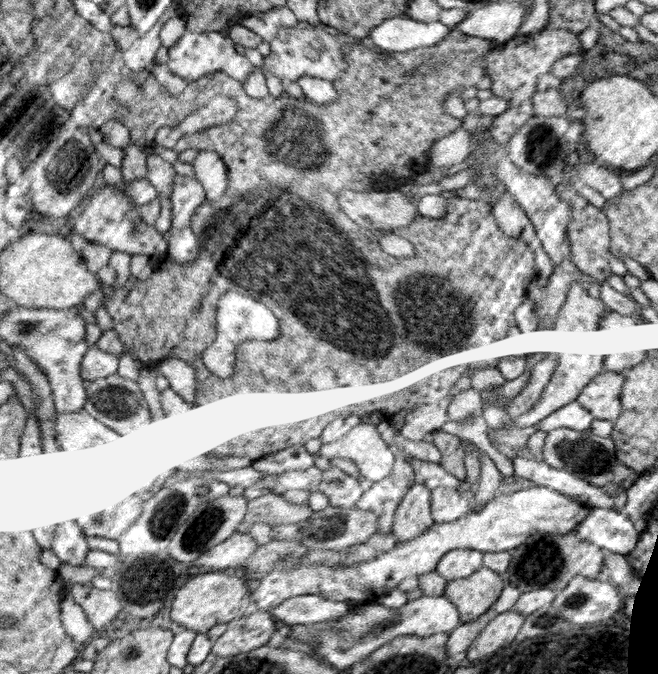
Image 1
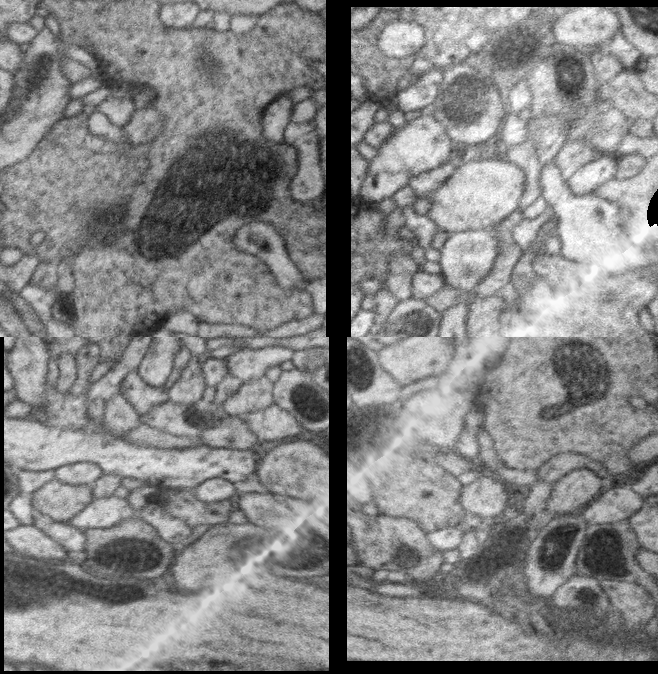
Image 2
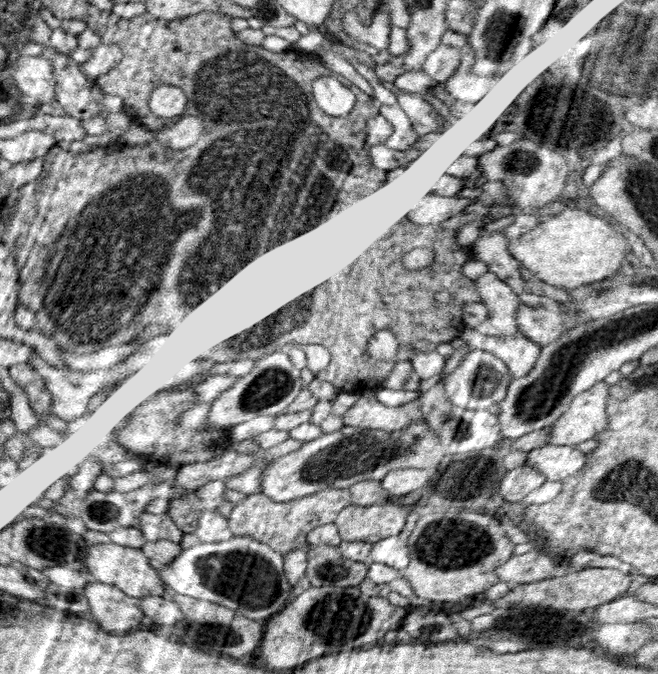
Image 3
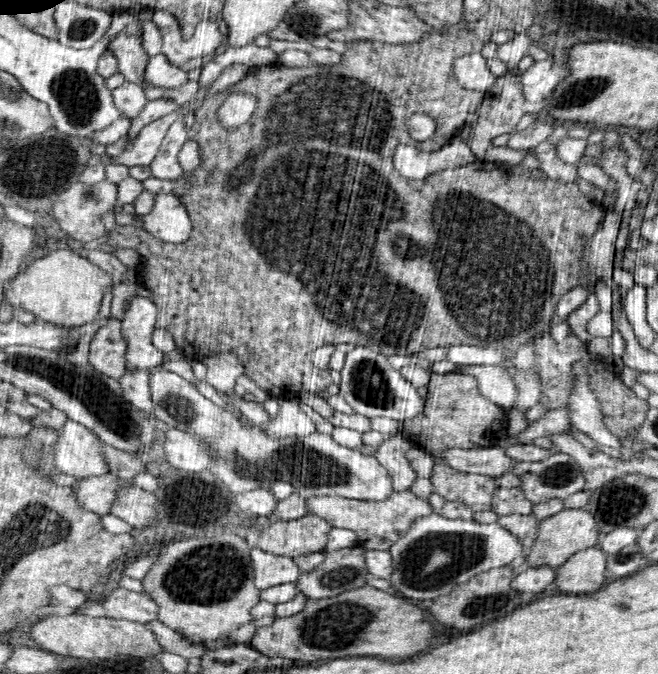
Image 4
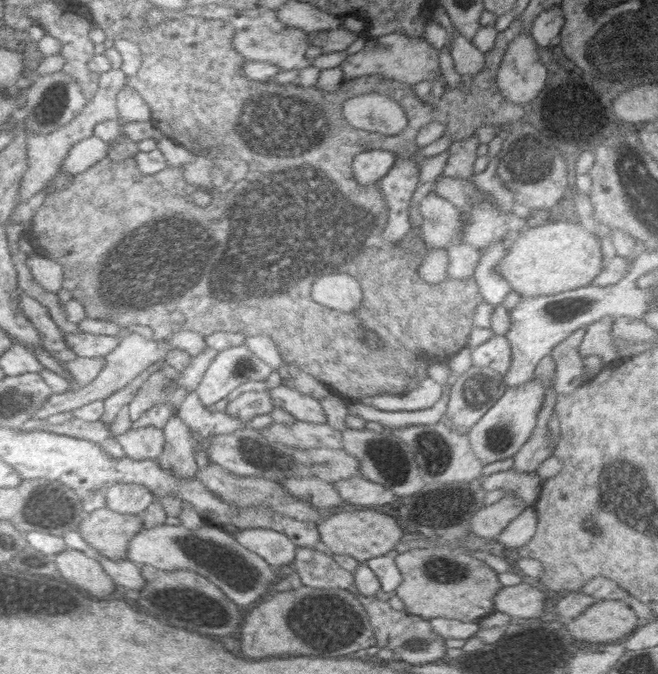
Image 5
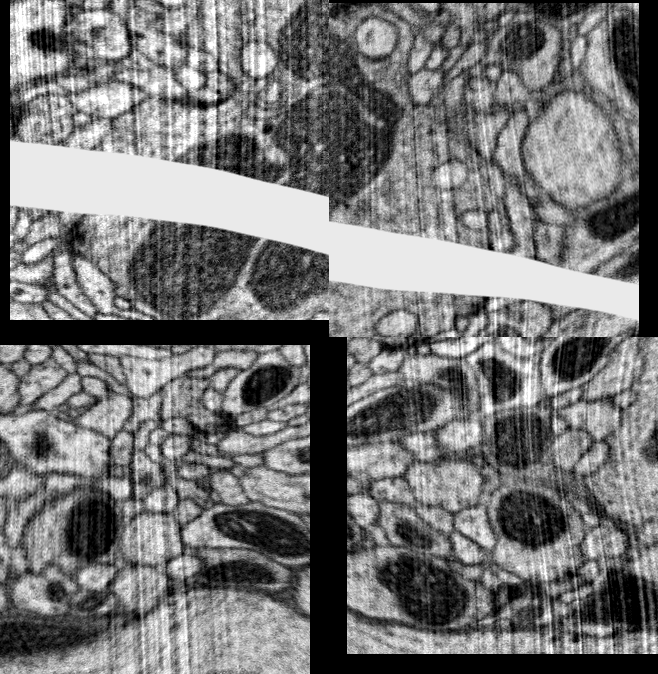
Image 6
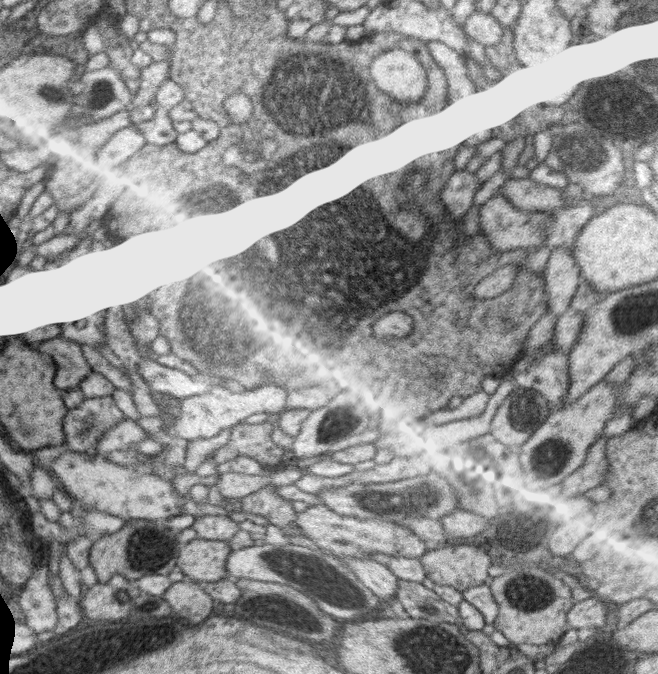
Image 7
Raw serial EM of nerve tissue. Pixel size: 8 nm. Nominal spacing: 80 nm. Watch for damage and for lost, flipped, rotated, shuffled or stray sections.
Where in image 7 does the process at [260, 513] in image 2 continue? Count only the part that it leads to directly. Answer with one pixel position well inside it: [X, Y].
[421, 602]

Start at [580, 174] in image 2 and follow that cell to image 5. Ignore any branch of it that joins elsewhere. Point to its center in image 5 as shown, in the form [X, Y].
[540, 324]

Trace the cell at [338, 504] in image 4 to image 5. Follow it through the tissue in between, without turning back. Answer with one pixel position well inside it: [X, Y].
[231, 488]

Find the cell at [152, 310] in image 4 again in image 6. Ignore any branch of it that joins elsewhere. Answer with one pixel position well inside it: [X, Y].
[521, 214]

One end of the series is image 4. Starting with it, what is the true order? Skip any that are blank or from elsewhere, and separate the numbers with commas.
4, 3, 6, 7, 5, 1, 2

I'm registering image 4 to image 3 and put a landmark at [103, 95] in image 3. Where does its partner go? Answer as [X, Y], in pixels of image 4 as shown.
[482, 109]

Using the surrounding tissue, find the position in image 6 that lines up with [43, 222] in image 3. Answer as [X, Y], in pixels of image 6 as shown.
[120, 234]

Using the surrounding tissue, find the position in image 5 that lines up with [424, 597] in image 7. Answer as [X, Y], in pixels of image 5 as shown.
[320, 563]

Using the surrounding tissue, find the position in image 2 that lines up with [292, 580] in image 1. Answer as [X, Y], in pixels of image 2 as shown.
[224, 463]

